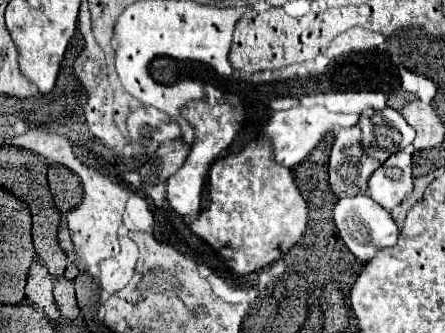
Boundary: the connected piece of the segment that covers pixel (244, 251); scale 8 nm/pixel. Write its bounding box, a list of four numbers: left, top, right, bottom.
[191,139,307,275]

